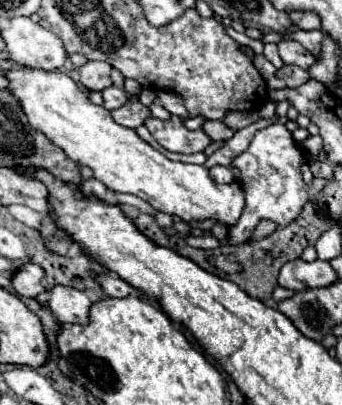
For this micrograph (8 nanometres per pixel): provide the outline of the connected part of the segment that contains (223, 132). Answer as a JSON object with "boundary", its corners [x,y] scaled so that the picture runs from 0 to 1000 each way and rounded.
{"boundary":[[[599,304],[599,323],[611,323],[611,338],[623,348],[646,348],[646,343],[681,338],[681,323],[670,314],[658,314],[652,304]]]}

